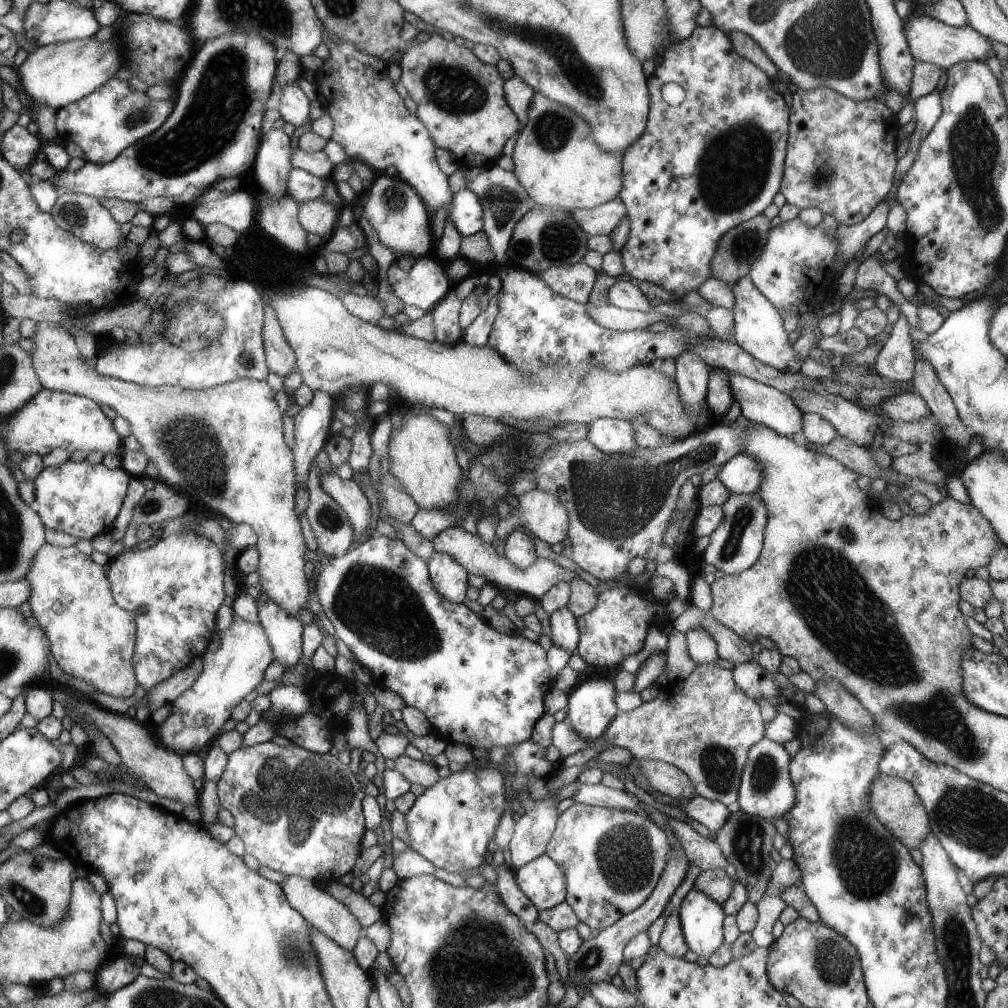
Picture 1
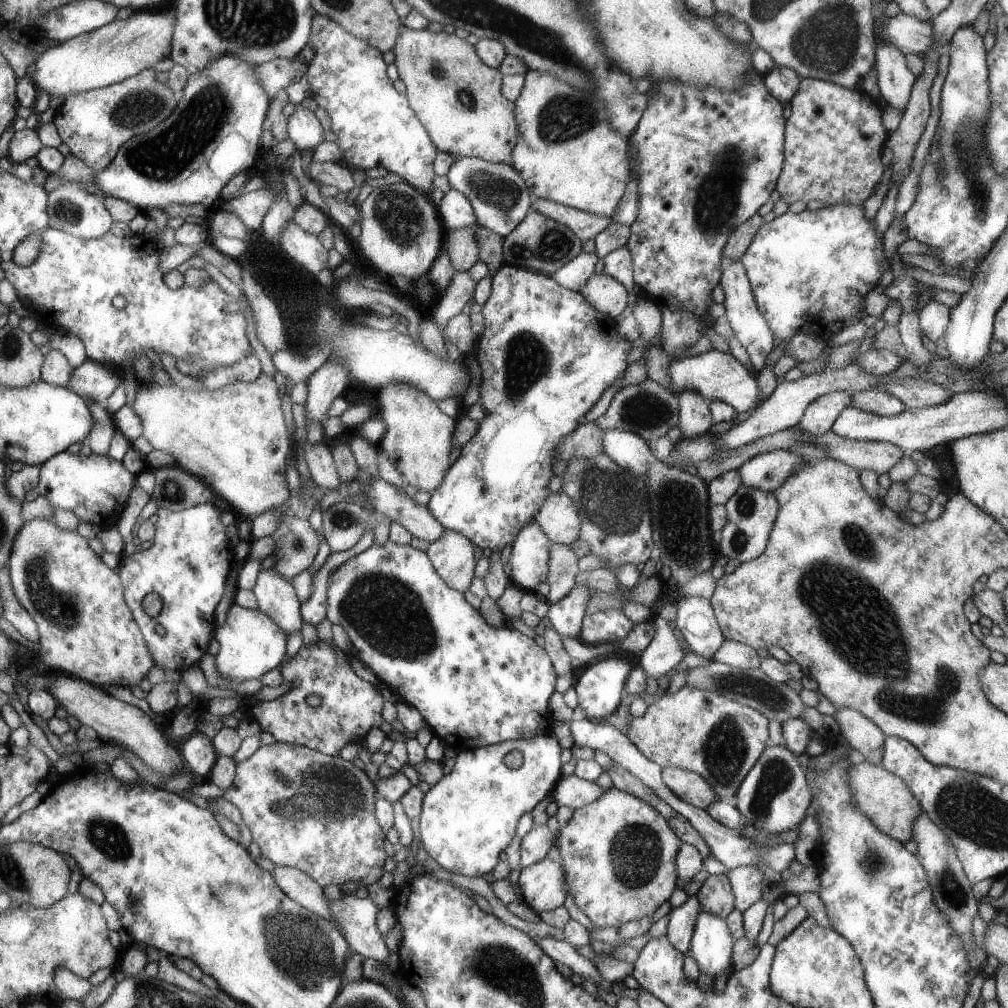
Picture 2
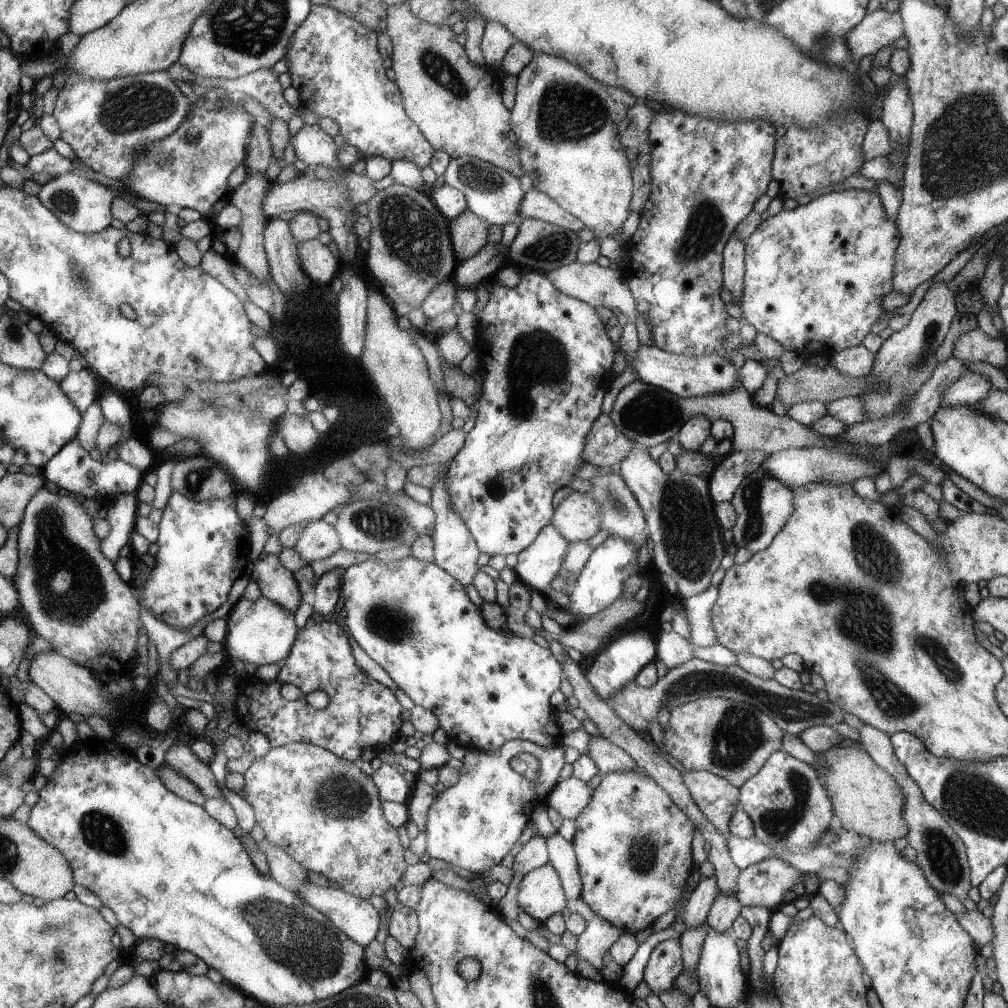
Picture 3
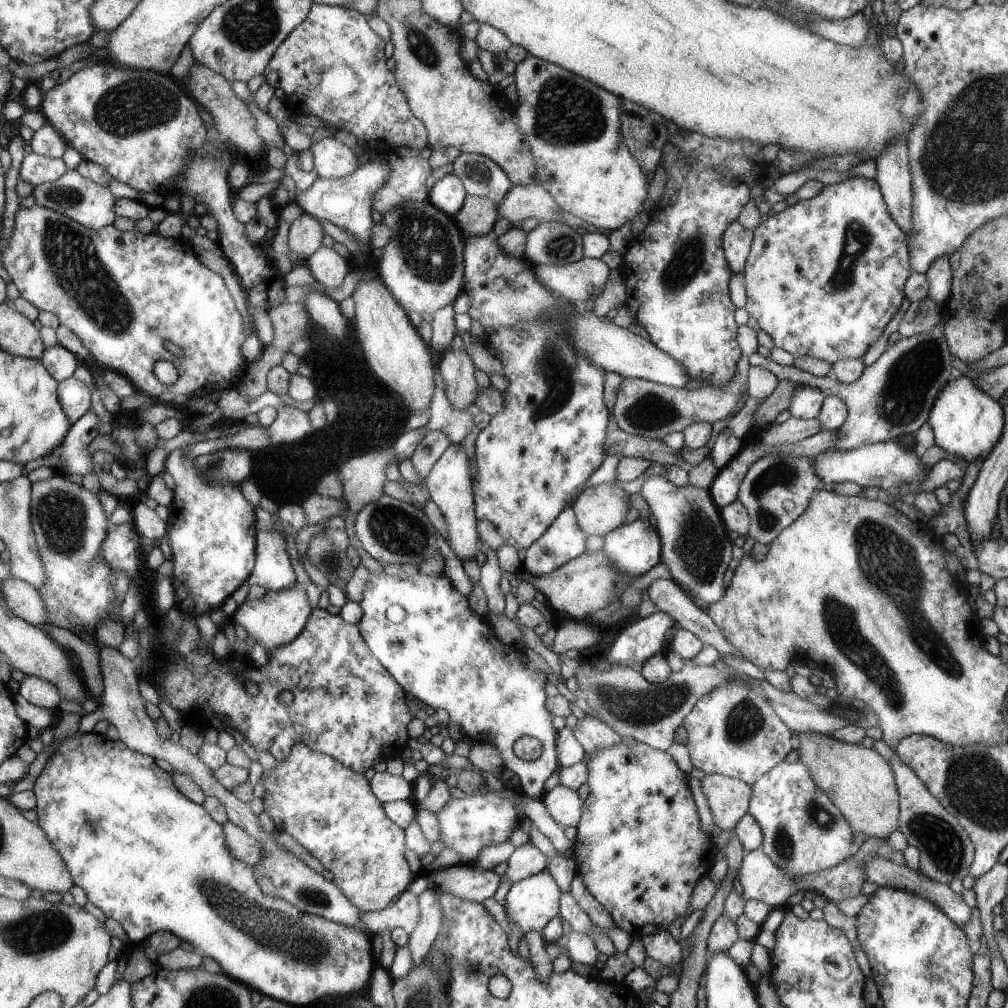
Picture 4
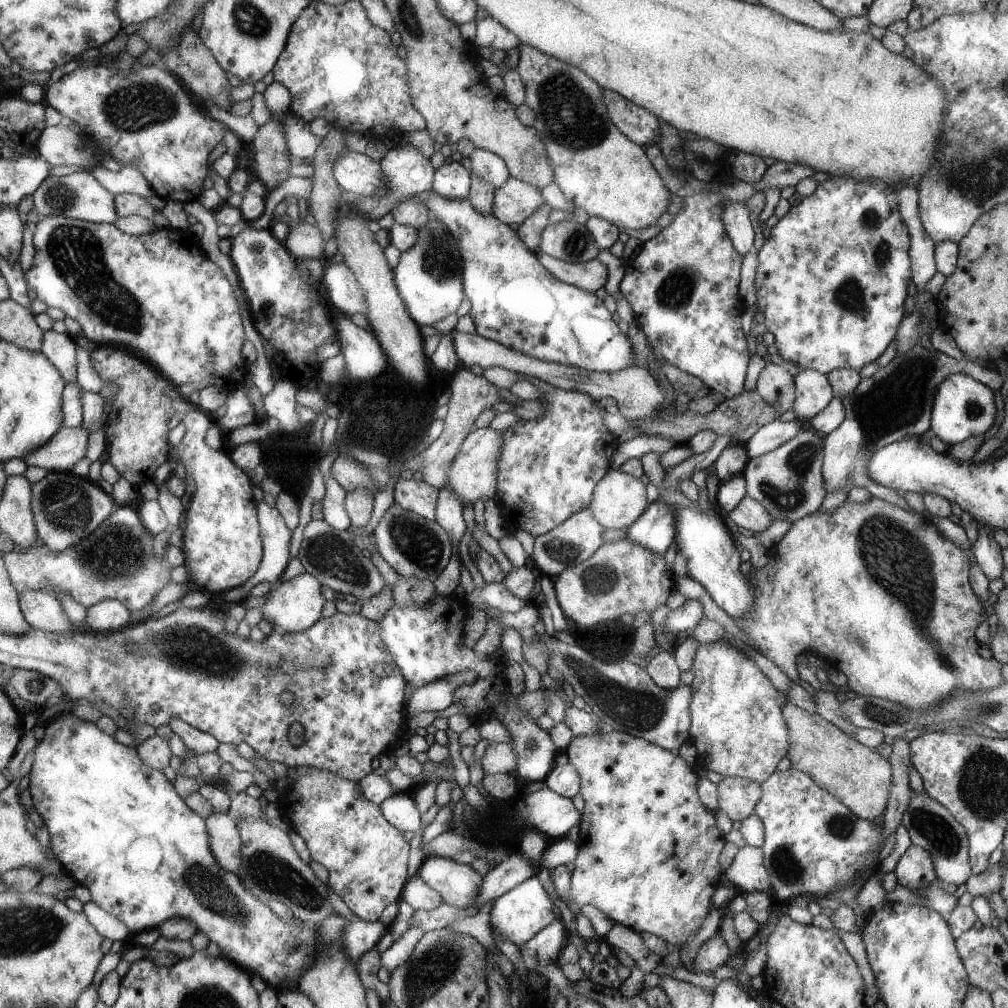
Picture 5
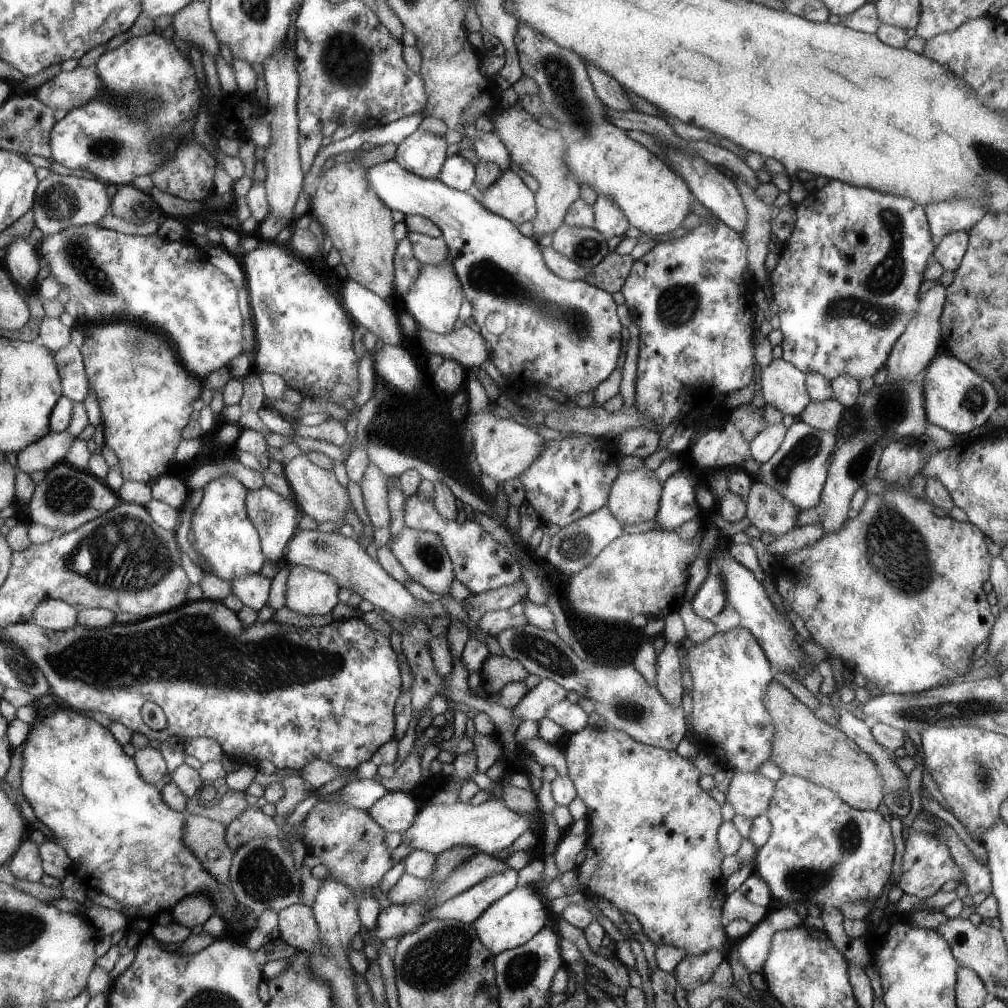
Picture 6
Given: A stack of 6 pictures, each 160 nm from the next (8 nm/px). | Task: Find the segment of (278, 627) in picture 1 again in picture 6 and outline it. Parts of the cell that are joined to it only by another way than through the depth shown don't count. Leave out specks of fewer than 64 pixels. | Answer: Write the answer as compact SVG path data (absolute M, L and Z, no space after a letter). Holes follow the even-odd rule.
M266 485L256 490L250 489L244 508L246 508L250 521L260 534L261 548L265 557L273 565L276 563L279 566L283 562L286 545L298 531L298 523L304 515L301 509L294 499L287 499Z

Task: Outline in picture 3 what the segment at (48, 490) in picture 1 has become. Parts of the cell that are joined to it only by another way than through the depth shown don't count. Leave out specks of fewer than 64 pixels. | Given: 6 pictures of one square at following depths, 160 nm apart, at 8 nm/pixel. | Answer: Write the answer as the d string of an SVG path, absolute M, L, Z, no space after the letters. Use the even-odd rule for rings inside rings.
M74 439L58 452L57 456L49 460L45 468L41 469L45 482L55 484L60 492L69 494L81 500L96 500L98 504L109 505L121 495L136 492L142 483L143 472L133 465L116 460L92 460L88 451L81 446L81 442Z

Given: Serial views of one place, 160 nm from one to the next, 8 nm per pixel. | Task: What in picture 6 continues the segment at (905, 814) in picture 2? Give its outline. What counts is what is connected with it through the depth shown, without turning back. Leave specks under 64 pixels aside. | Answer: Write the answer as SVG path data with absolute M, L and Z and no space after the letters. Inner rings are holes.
M772 679L767 688L765 705L771 714L775 733L771 742L769 759L778 768L789 775L798 775L810 782L837 792L838 796L855 809L877 810L883 800L883 779L879 775L873 761L862 752L855 742L848 738L839 728L831 727L820 720L805 704L802 704L778 679Z

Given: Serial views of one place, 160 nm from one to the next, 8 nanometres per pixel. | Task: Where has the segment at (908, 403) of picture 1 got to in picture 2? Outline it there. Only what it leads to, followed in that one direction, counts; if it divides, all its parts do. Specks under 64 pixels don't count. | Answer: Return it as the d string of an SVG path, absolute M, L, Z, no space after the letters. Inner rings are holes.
M882 390L856 392L856 394L852 394L852 402L849 406L882 417L896 416L907 410L904 402Z

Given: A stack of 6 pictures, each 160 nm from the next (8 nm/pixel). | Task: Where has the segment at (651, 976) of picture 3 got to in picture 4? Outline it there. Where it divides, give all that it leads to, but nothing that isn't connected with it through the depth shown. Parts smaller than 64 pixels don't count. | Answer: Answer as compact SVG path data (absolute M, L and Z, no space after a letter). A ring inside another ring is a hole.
M669 931L656 932L654 935L642 937L641 940L647 957L664 964L664 966L682 963L680 942L676 942Z

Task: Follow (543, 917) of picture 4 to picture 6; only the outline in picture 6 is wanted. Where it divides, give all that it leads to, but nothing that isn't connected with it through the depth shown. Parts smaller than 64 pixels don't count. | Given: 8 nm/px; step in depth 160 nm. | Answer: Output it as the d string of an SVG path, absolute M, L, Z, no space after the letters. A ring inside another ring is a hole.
M518 885L512 892L493 902L474 922L481 943L494 956L508 949L518 948L538 934L548 922L548 910L534 885Z

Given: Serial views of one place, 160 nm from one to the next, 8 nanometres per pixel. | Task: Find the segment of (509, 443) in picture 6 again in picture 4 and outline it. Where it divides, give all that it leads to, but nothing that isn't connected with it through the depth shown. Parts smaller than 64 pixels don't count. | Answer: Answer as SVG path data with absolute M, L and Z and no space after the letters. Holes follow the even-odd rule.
M452 443L448 449L430 470L425 479L426 488L429 489L429 500L434 502L446 524L446 541L450 549L459 558L462 564L468 560L474 560L480 552L479 534L476 528L476 516L474 512L474 494L472 494L472 474L470 474L470 458L461 443Z

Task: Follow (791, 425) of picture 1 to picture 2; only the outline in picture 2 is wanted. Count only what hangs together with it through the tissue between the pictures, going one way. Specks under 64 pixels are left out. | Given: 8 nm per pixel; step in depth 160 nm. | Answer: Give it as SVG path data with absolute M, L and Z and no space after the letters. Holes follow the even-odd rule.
M714 349L698 356L671 360L668 366L668 376L670 376L670 386L674 390L674 395L680 394L682 390L696 390L710 401L720 400L728 404L734 411L740 413L741 417L745 416L745 412L760 406L762 399L757 376L746 366L742 366L731 354Z

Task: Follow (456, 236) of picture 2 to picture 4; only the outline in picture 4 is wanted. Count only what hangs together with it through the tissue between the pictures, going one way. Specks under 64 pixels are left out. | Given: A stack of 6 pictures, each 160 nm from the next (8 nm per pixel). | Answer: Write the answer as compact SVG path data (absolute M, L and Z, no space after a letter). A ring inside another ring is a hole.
M468 196L464 207L454 216L454 220L461 226L466 238L474 238L489 234L494 229L498 216L497 206L492 200Z

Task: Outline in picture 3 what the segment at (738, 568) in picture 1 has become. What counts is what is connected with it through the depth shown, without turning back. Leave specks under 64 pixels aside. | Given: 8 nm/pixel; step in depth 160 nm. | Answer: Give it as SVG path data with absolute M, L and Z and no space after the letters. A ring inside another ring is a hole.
M762 467L752 472L738 486L730 502L737 510L737 523L731 529L734 536L732 542L737 548L746 548L752 554L766 550L772 544L794 510L792 487L770 478L770 474Z

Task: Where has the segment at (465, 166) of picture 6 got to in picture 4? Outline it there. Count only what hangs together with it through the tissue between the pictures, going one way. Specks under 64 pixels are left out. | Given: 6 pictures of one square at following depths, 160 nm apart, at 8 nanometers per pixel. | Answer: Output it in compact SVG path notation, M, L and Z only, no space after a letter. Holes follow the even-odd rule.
M448 174L436 181L428 194L429 202L449 216L455 216L465 205L468 194L460 177Z

